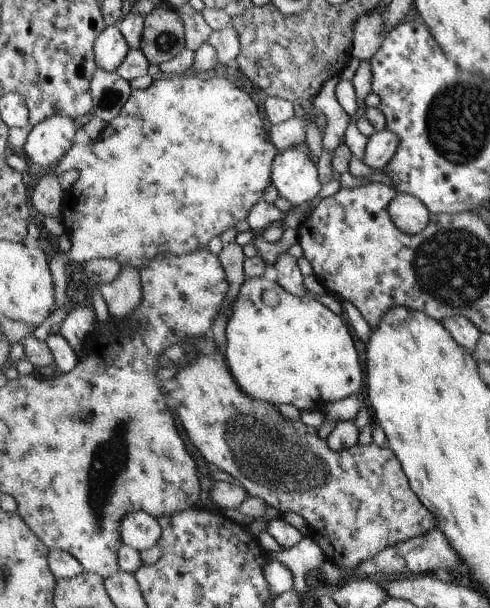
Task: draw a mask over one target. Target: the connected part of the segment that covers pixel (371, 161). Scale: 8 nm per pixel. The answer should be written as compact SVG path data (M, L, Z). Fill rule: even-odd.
M388 129L372 133L368 137L368 143L364 153L364 164L373 171L384 169L399 150L399 137Z

